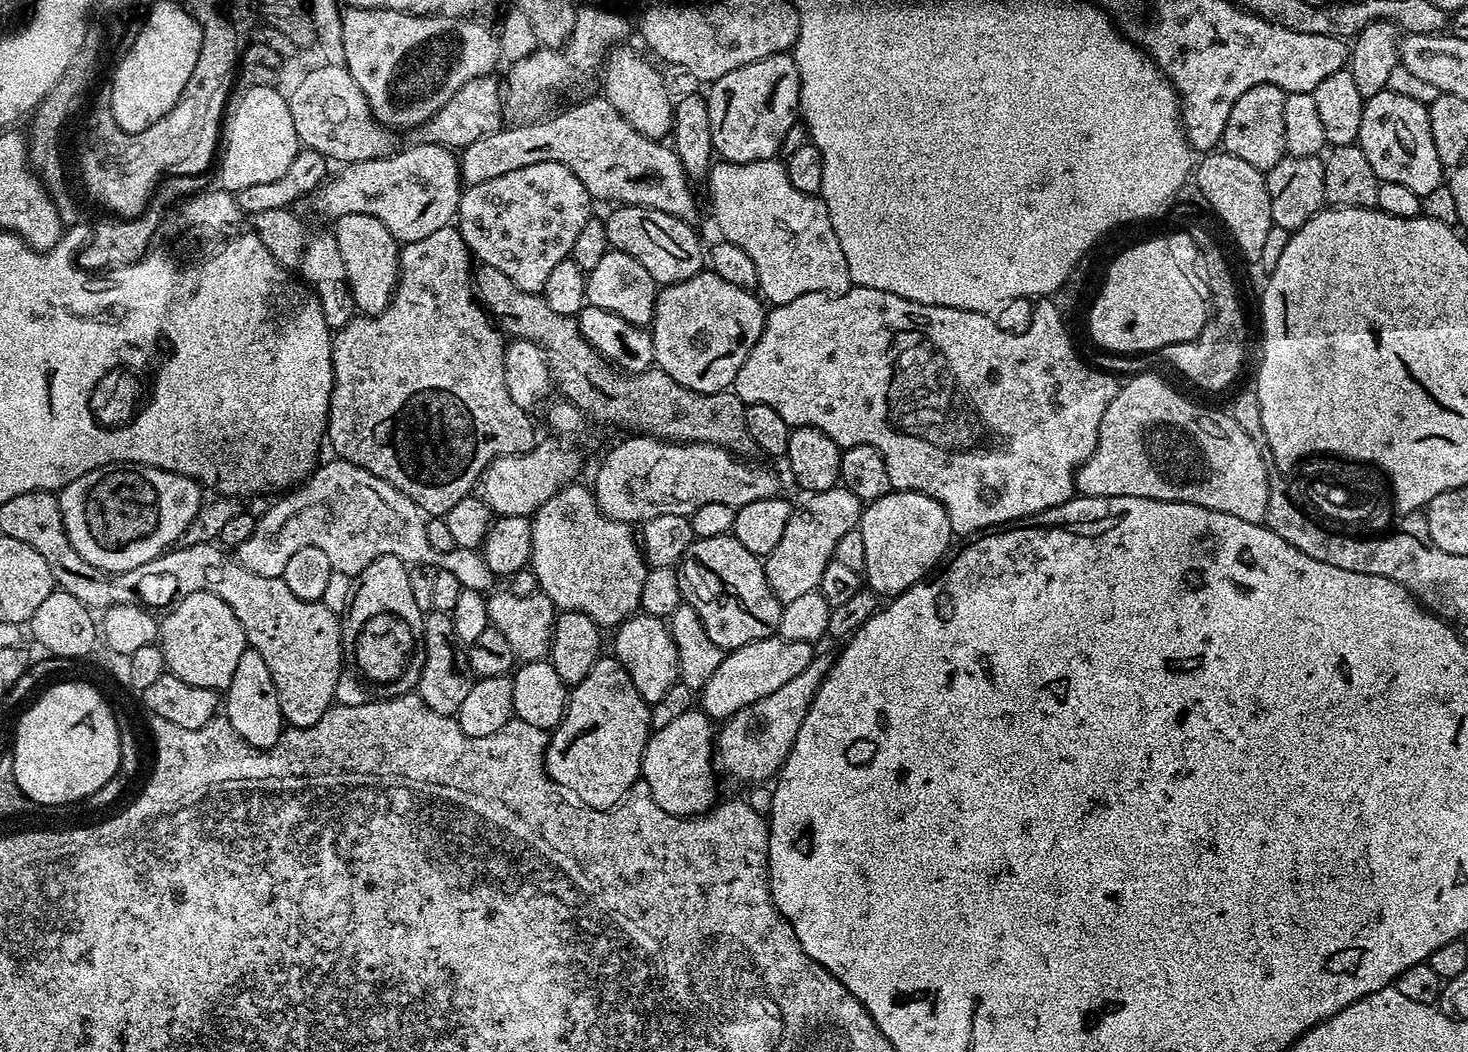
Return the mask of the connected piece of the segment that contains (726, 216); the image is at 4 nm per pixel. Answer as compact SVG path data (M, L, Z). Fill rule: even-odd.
M779 159L755 160L745 164L713 163L708 170L707 184L719 235L734 242L734 246L742 246L742 250L754 258L754 266L758 270L758 292L769 305L794 302L794 298L802 294L839 294L853 287L850 270L846 266L846 254L842 254L842 246L838 246L838 234L834 234L823 199L819 195L807 196L798 190L798 186L790 182L787 167Z

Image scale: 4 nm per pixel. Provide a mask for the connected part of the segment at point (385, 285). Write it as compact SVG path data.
M346 214L335 217L334 235L338 254L342 254L342 266L346 266L347 285L352 289L356 312L376 316L391 302L396 293L396 280L400 276L401 245L392 237L390 230L370 218L370 214Z

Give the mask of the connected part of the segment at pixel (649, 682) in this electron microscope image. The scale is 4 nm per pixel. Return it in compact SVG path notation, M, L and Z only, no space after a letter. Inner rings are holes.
M637 614L619 624L614 635L611 651L622 662L626 674L630 674L630 682L634 682L638 694L642 694L648 705L656 704L680 679L678 650L674 638L670 638L667 623L659 616Z

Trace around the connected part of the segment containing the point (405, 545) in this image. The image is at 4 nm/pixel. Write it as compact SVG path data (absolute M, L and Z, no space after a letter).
M339 458L331 459L325 464L323 461L295 490L281 495L284 497L277 504L272 504L264 513L259 513L254 534L250 534L246 542L235 545L236 563L250 570L250 574L258 574L262 578L281 578L286 570L286 562L290 562L290 558L294 558L298 550L314 546L322 550L326 558L330 558L333 573L340 575L341 572L342 575L348 576L347 578L354 578L380 557L392 556L409 566L430 565L439 571L453 573L461 589L474 589L486 594L495 587L493 584L496 583L496 577L477 549L457 547L453 552L434 550L434 546L426 539L427 521L424 514L408 495L368 470Z

